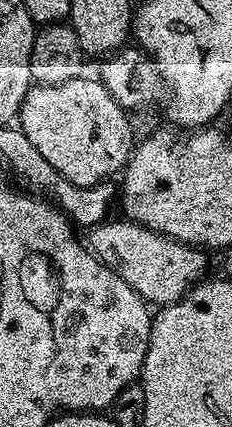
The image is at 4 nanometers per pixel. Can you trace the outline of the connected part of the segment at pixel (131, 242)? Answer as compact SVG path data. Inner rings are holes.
M124 217L96 223L94 227L88 228L87 235L87 246L93 256L103 261L103 265L117 271L119 277L123 277L123 281L127 281L127 285L139 293L141 299L158 308L178 303L192 287L202 282L206 274L206 252L202 248L190 247L187 243L172 239L170 235L160 235L142 223L134 223Z

